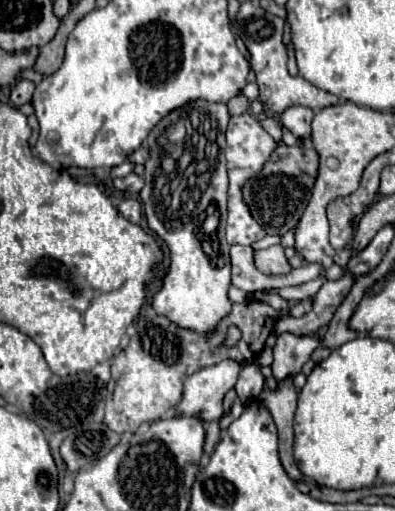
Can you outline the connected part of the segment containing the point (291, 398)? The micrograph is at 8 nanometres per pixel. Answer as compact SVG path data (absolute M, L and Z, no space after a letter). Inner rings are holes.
M293 380L287 384L279 384L277 392L263 392L263 404L267 404L277 430L279 430L279 456L285 472L291 480L303 480L301 470L293 460L293 416L297 408L297 392L293 388Z

